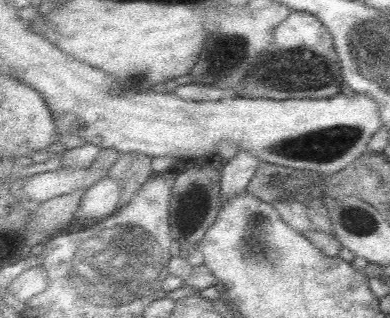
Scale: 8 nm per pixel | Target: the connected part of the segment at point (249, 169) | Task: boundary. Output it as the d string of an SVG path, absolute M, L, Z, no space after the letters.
M239 148L238 152L221 164L221 201L233 198L247 190L248 184L252 181L255 172L262 165L262 161L251 152Z

